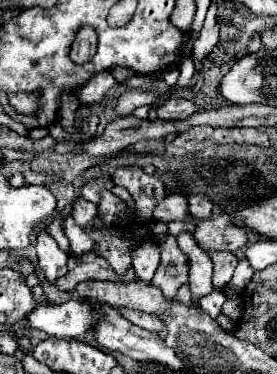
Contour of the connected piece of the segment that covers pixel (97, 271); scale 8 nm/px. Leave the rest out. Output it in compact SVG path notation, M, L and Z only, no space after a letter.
M88 251L84 255L78 257L70 257L68 259L68 273L64 277L60 277L54 287L62 289L62 291L72 291L74 285L78 285L78 281L86 281L86 279L100 279L100 281L134 281L134 271L126 273L126 277L118 277L110 265L106 265L106 261L102 261L102 257L98 257L96 253Z

